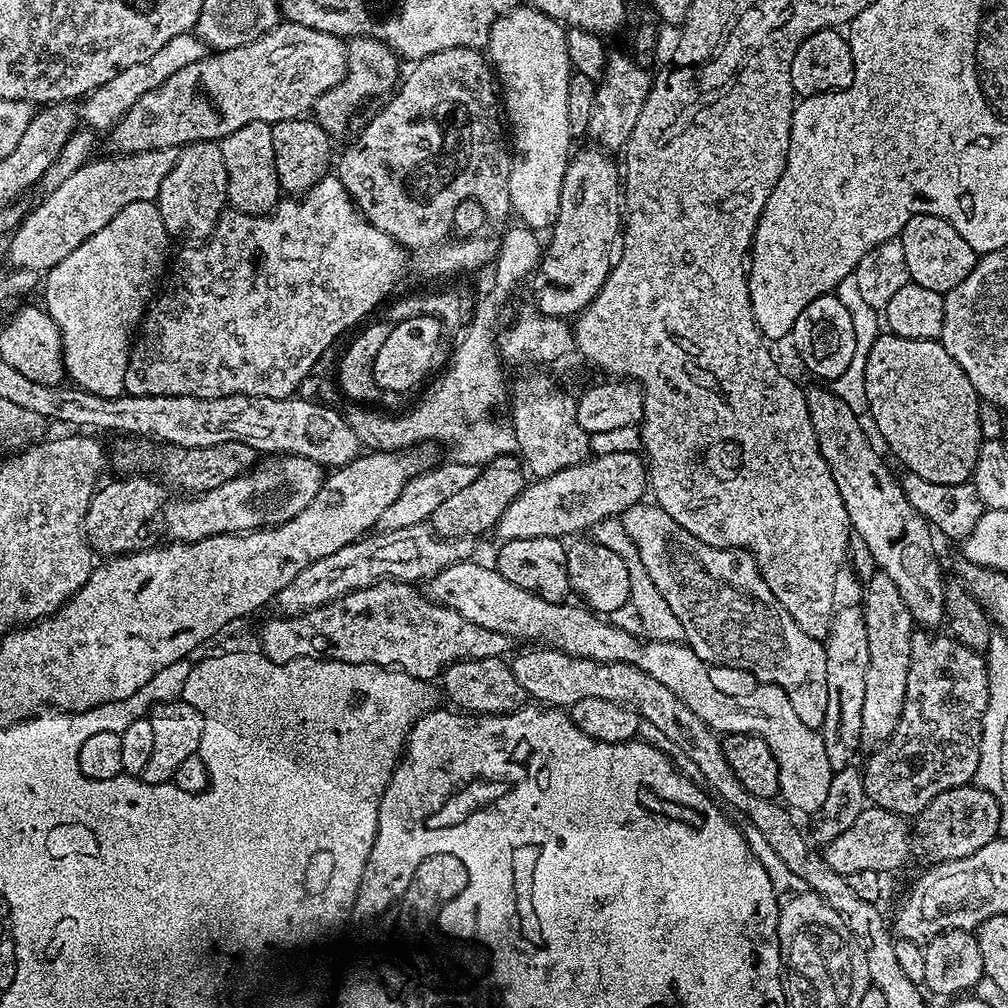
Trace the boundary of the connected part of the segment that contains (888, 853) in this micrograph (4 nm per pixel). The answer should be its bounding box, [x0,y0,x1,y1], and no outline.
[822,806,910,877]

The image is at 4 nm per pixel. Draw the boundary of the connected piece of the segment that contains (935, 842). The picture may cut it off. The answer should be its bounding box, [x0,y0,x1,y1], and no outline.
[914,783,1000,862]

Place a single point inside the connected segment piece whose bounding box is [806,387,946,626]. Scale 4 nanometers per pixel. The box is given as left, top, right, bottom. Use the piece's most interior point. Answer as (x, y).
(900, 541)

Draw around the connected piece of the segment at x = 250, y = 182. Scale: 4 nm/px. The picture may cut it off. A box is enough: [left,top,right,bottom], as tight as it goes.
[219,122,282,216]

